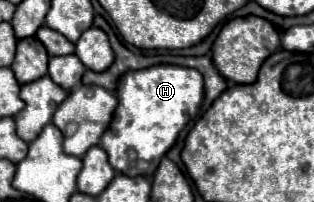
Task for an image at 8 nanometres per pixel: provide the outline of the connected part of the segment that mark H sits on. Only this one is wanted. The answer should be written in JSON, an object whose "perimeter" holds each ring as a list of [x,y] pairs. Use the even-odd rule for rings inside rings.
{"perimeter":[[[156,64],[122,74],[118,80],[116,96],[118,106],[110,126],[100,138],[100,146],[106,150],[108,160],[116,172],[126,176],[152,176],[156,164],[176,142],[180,130],[198,114],[198,106],[204,96],[204,82],[202,74],[194,68]],[[138,160],[148,162],[148,170],[138,170]]]}

